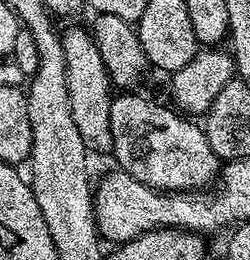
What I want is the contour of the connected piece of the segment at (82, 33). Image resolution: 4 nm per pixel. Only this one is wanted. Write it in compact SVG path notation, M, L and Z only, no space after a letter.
M76 25L73 29L64 29L64 50L66 51L66 71L68 72L68 84L71 88L70 115L74 115L74 124L78 126L78 135L82 135L82 143L88 148L89 154L111 154L112 136L110 135L110 103L114 96L114 86L110 75L106 71L106 63L102 63L102 55L94 43L91 32L87 28L82 29Z

